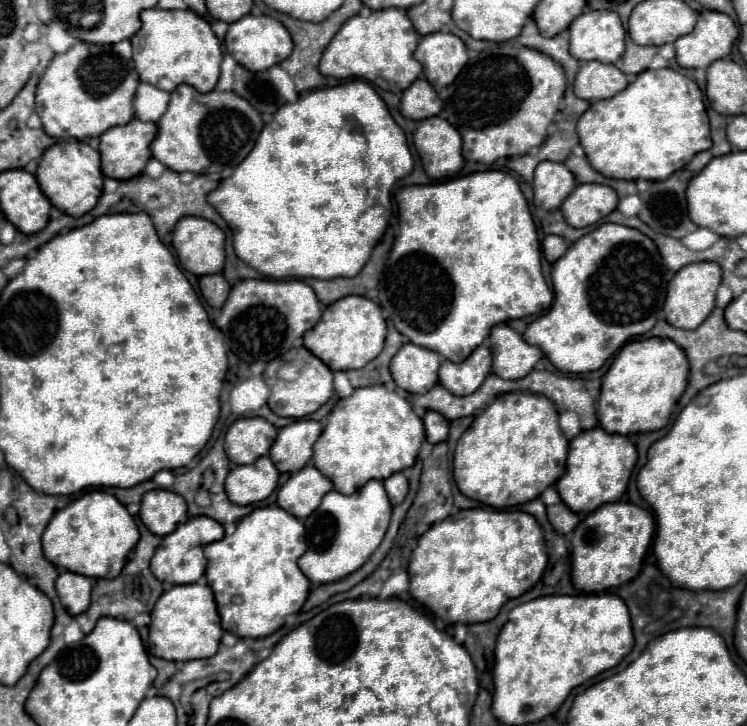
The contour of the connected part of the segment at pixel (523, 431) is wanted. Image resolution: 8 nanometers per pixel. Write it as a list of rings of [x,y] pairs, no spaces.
[[[535,393],[499,395],[461,435],[455,449],[455,483],[463,495],[495,509],[527,503],[565,473],[567,445],[551,399]]]

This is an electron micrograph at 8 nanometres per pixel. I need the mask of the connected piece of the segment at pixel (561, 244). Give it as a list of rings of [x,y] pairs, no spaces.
[[[547,235],[543,239],[543,255],[549,263],[555,263],[567,251],[567,241],[559,235]]]

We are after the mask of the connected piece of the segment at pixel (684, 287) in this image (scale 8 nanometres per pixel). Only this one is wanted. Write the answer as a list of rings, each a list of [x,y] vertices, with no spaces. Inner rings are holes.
[[[701,261],[701,263],[691,263],[685,265],[683,269],[677,271],[677,275],[669,281],[667,285],[667,297],[665,297],[665,319],[673,327],[679,329],[697,329],[707,315],[715,307],[715,293],[717,287],[721,285],[721,269],[713,261]]]

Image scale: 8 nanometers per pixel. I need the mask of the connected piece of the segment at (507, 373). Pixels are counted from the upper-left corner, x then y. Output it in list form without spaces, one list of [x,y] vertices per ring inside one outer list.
[[[505,323],[495,325],[489,339],[493,345],[493,373],[503,379],[525,377],[543,357],[539,347],[527,345],[523,337]]]

